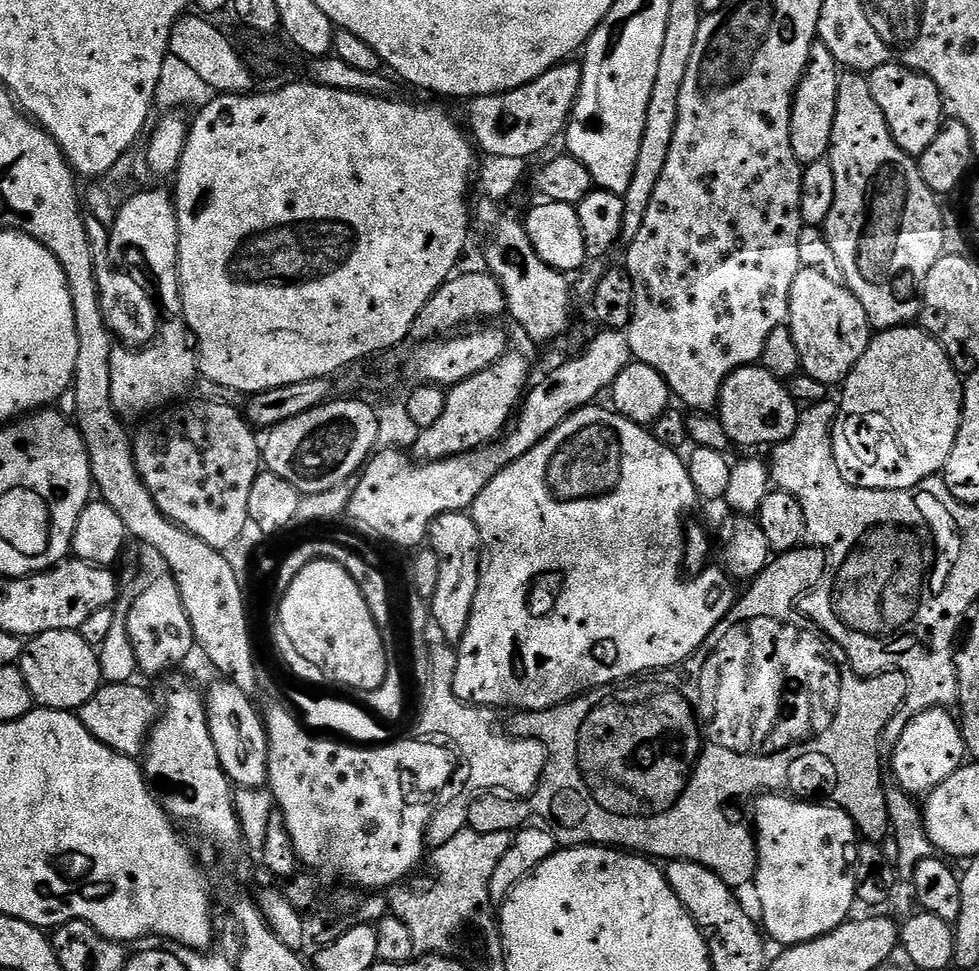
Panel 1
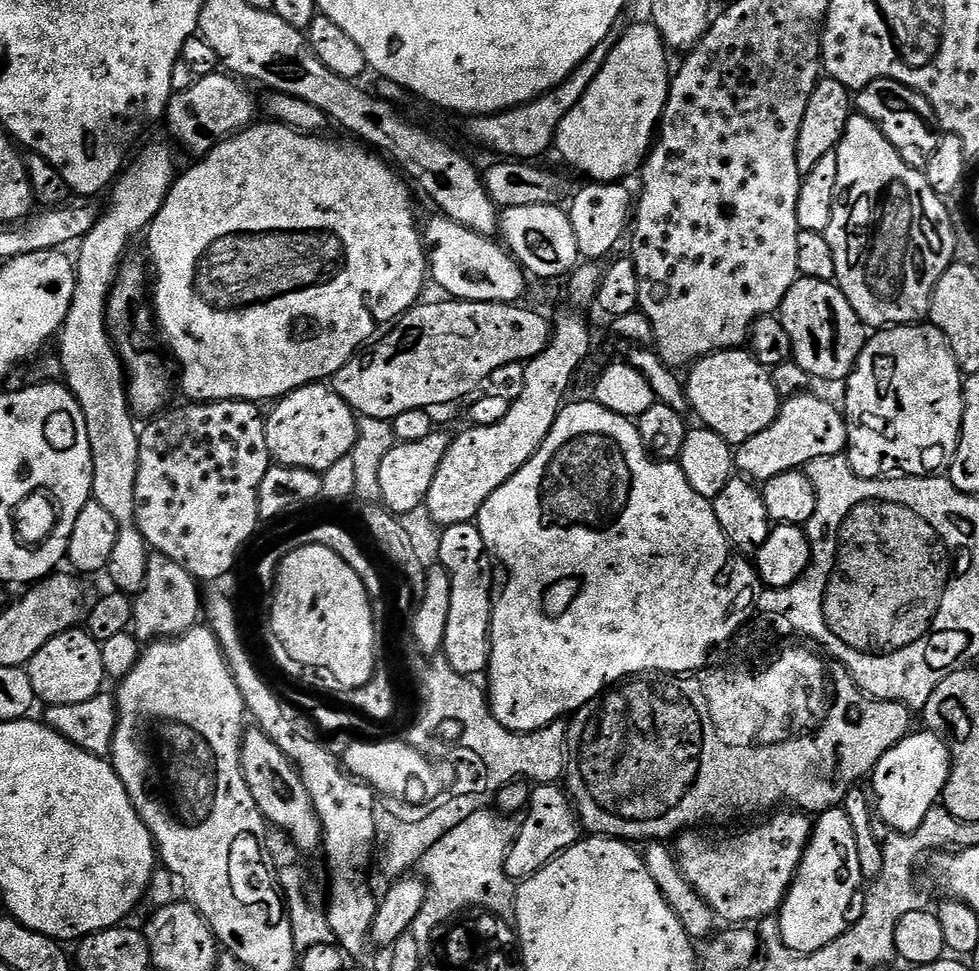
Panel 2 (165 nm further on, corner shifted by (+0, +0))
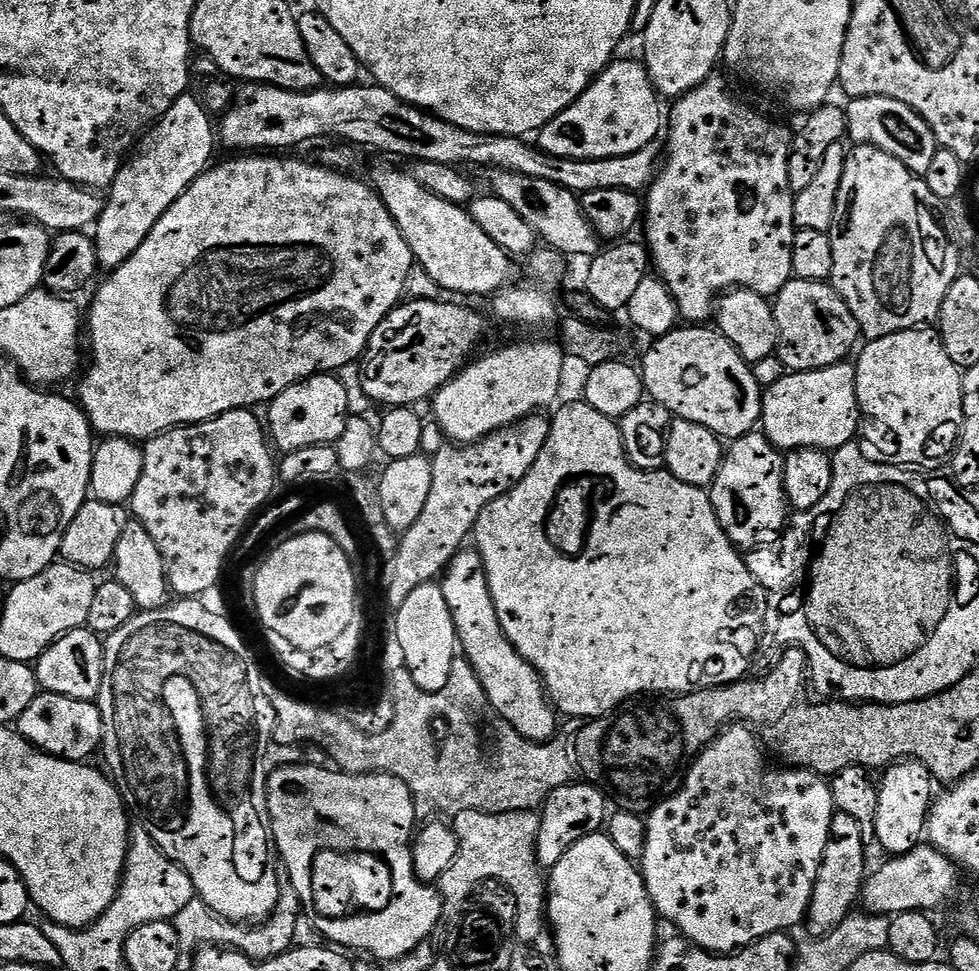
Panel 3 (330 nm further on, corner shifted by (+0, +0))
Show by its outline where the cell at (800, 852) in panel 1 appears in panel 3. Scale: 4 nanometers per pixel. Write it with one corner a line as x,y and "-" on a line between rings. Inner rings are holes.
832,813
828,845
822,858
822,866
818,870
816,885
812,891
812,900
808,903
806,924
816,934
835,932
843,925
847,916
853,915
866,879
864,872
864,852
866,846
862,842
862,830
858,830
858,822
850,818
850,814

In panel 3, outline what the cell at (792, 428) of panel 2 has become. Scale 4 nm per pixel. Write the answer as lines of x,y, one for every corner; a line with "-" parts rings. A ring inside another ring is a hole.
852,362
831,364
818,370
788,372
774,386
763,389
764,405
760,411
762,431
775,448
791,450
794,448
822,448
835,450
853,443
862,428
862,417
856,393
856,366

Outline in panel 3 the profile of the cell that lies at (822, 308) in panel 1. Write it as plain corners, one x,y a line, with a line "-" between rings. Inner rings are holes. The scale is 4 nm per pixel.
791,279
774,298
774,318
778,326
778,355
788,372
818,370
847,361
862,333
854,314
831,283

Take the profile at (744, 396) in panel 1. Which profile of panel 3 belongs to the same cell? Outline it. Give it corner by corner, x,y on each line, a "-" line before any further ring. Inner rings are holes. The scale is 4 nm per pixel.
677,326
664,336
655,337
649,344
652,345
644,356
642,367
644,390
651,399
662,402
673,417
698,422
728,442
742,438
761,423
760,411
764,401
761,386
752,373
752,365
744,361
738,349
715,327

